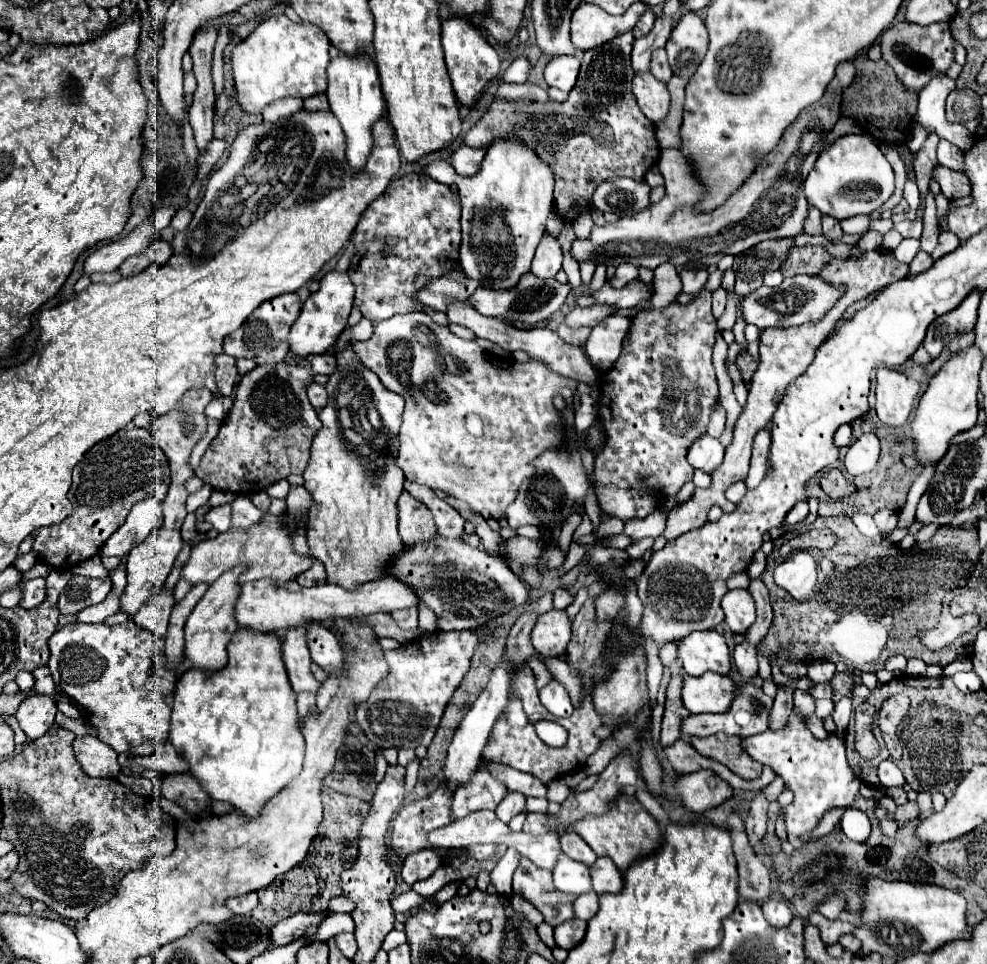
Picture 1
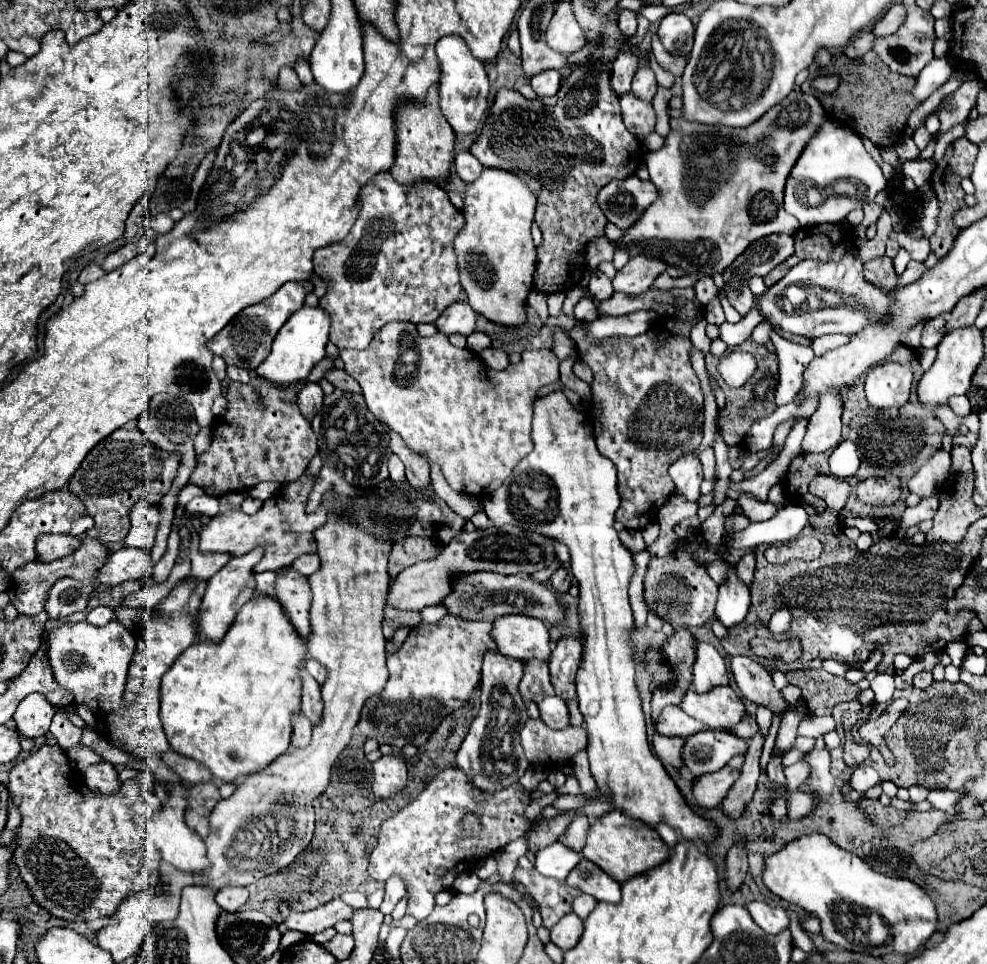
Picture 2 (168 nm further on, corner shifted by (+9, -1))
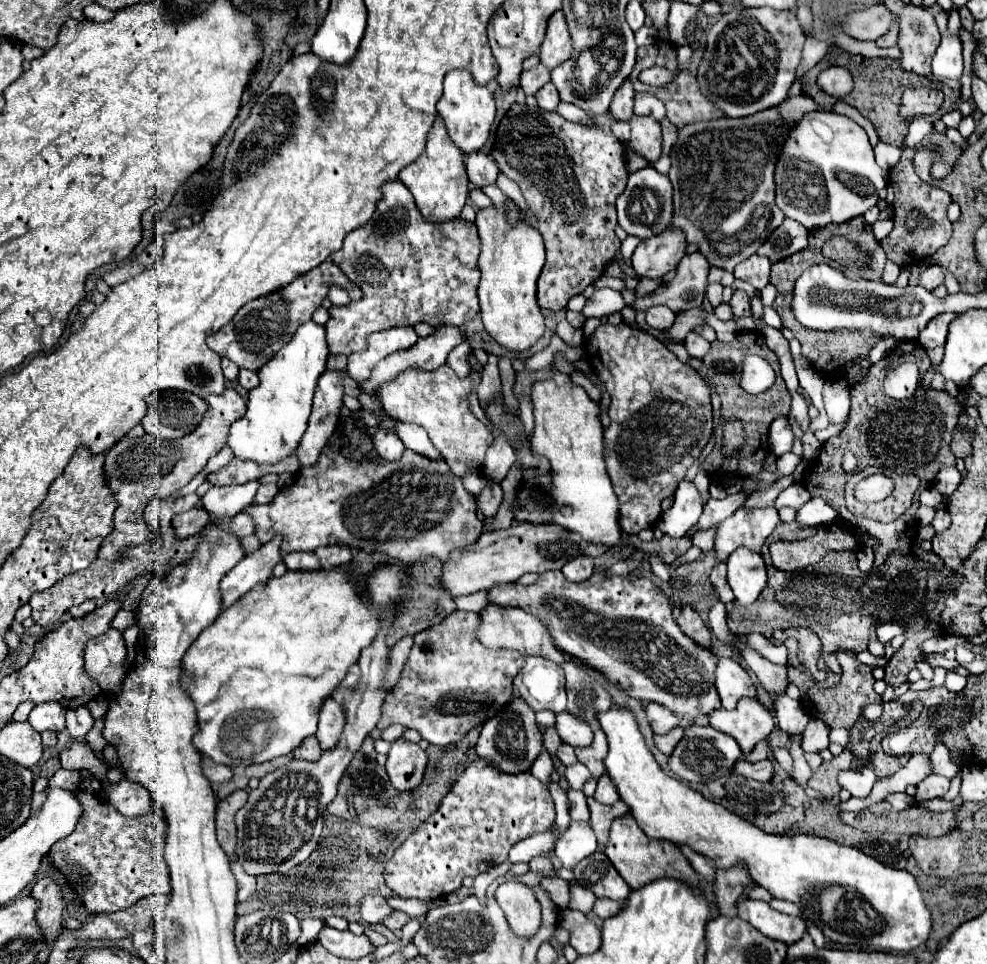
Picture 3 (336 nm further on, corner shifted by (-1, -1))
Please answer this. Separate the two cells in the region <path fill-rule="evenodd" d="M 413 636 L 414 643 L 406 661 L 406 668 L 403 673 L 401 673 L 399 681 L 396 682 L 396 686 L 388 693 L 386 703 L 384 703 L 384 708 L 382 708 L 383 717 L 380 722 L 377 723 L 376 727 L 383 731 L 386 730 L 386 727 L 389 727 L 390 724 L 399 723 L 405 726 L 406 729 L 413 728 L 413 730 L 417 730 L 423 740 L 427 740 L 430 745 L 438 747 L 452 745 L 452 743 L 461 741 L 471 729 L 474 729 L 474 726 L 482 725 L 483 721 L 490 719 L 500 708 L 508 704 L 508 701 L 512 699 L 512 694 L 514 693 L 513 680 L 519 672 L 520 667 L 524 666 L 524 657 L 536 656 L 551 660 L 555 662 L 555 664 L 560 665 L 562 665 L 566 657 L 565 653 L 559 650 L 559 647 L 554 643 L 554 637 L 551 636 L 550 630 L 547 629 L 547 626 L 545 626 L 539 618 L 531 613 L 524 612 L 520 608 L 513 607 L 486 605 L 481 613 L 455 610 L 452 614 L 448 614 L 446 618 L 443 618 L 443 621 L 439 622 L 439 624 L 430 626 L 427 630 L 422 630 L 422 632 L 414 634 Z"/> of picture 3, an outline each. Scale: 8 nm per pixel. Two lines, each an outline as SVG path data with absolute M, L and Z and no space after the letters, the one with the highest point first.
M486 605L480 613L481 625L478 628L479 641L489 649L514 651L523 657L536 656L562 665L565 653L554 643L547 626L531 613L520 608Z
M455 610L452 614L448 614L446 618L443 618L443 621L439 622L439 624L430 626L427 630L422 630L422 632L413 635L414 643L406 661L406 668L403 673L401 673L399 681L396 682L396 686L388 693L386 703L384 703L384 708L382 708L383 717L376 726L379 730L386 730L386 727L389 727L390 724L399 723L405 726L406 729L413 728L413 730L417 730L417 732L421 734L421 738L427 740L430 745L438 747L452 745L452 743L461 741L471 729L474 729L474 726L482 725L483 721L490 719L500 708L508 704L508 701L512 699L512 694L514 693L513 680L519 672L520 667L524 666L524 657L522 654L514 651L489 649L483 646L483 643L479 641L478 637L478 628L480 625L480 613Z

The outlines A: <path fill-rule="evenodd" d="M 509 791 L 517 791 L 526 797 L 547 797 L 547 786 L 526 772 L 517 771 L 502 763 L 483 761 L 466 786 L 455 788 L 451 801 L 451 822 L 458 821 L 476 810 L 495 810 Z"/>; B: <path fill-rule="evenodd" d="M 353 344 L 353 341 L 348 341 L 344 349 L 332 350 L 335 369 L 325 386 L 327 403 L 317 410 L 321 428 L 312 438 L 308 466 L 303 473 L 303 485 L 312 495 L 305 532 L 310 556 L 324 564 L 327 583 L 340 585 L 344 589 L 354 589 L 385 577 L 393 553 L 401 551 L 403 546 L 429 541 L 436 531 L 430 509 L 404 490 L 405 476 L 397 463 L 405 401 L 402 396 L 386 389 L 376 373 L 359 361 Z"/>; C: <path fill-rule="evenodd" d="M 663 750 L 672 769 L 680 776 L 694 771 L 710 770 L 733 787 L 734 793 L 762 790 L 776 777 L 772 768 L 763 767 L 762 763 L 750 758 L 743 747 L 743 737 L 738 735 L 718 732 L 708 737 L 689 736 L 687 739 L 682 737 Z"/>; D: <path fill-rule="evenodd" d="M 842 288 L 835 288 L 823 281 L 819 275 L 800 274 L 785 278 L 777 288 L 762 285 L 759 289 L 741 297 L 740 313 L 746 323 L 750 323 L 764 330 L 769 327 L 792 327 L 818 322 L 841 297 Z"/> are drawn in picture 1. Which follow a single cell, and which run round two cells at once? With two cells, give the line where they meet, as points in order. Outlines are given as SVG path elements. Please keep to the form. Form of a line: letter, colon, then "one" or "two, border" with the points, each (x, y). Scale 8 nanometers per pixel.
A: two, border (482, 764), (495, 778), (509, 790)
B: two, border (403, 489), (396, 501), (397, 531), (403, 545)
C: two, border (687, 738), (704, 756), (721, 762), (745, 780), (759, 776), (764, 767)
D: one

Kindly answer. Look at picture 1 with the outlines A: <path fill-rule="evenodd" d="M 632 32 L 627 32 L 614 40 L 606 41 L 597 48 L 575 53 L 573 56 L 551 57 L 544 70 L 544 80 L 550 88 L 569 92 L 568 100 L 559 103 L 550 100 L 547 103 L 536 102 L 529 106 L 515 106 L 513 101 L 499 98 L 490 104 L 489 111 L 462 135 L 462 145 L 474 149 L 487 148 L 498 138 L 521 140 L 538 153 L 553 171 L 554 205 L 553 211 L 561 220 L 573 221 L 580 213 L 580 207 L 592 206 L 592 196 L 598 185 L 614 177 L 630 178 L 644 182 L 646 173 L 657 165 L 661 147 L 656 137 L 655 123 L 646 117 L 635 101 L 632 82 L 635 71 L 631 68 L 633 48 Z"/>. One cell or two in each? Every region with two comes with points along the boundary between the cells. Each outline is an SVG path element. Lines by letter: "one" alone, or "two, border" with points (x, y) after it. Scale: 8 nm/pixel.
A: two, border (580, 53), (580, 66), (577, 78), (569, 92)

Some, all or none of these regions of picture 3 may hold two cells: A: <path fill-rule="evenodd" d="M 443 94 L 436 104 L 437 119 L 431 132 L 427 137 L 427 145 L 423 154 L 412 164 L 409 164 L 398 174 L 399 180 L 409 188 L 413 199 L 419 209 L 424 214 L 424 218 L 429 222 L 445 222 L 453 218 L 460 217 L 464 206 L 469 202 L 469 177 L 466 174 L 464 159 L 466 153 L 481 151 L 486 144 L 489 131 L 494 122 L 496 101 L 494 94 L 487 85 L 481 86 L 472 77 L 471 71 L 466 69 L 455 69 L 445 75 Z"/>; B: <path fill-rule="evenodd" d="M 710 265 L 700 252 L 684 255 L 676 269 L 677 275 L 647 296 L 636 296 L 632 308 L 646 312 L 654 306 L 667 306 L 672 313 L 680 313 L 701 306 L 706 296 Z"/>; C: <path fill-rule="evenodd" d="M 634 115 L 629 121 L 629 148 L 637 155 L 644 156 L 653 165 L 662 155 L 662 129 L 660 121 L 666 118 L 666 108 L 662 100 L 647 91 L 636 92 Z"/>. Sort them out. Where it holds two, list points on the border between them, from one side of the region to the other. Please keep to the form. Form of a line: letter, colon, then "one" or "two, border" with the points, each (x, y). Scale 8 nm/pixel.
A: two, border (438, 115), (442, 118), (446, 132), (464, 154)
B: one
C: two, border (634, 115), (650, 115), (659, 121)

